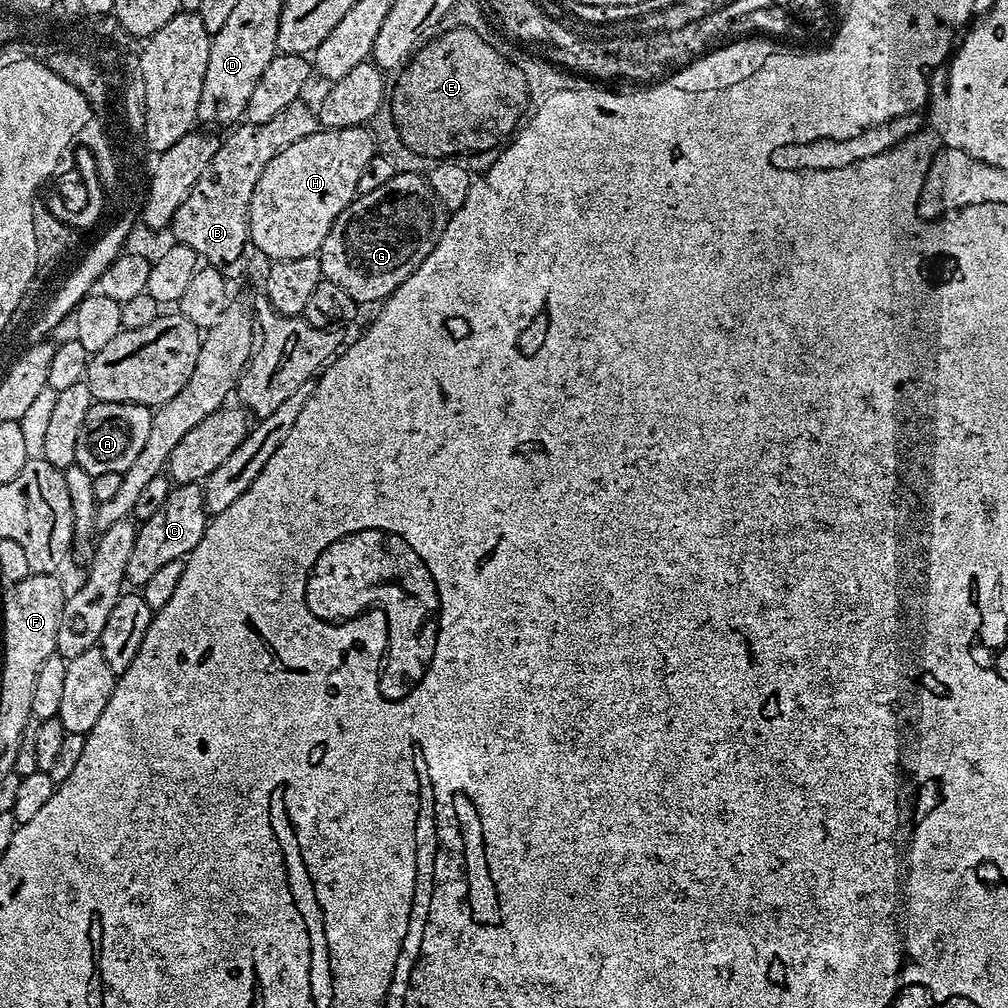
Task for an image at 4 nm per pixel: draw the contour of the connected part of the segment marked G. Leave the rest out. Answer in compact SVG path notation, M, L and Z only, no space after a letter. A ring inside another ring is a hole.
M397 171L396 176L386 182L386 186L378 186L378 190L373 190L370 194L357 195L356 199L346 206L346 210L338 214L318 253L321 277L342 286L342 290L346 290L346 294L350 294L350 298L354 298L357 305L375 305L387 300L395 288L402 286L402 282L406 282L406 278L410 278L410 274L418 270L426 254L434 250L440 237L445 212L444 205L421 173L419 176L416 172Z

